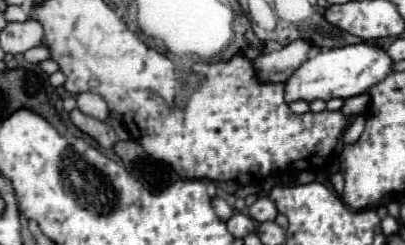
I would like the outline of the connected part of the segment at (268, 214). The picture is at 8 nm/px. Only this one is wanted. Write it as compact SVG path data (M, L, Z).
M258 197L254 201L254 205L250 207L250 217L256 219L258 223L262 223L262 221L274 221L276 215L278 215L276 205L268 197Z

